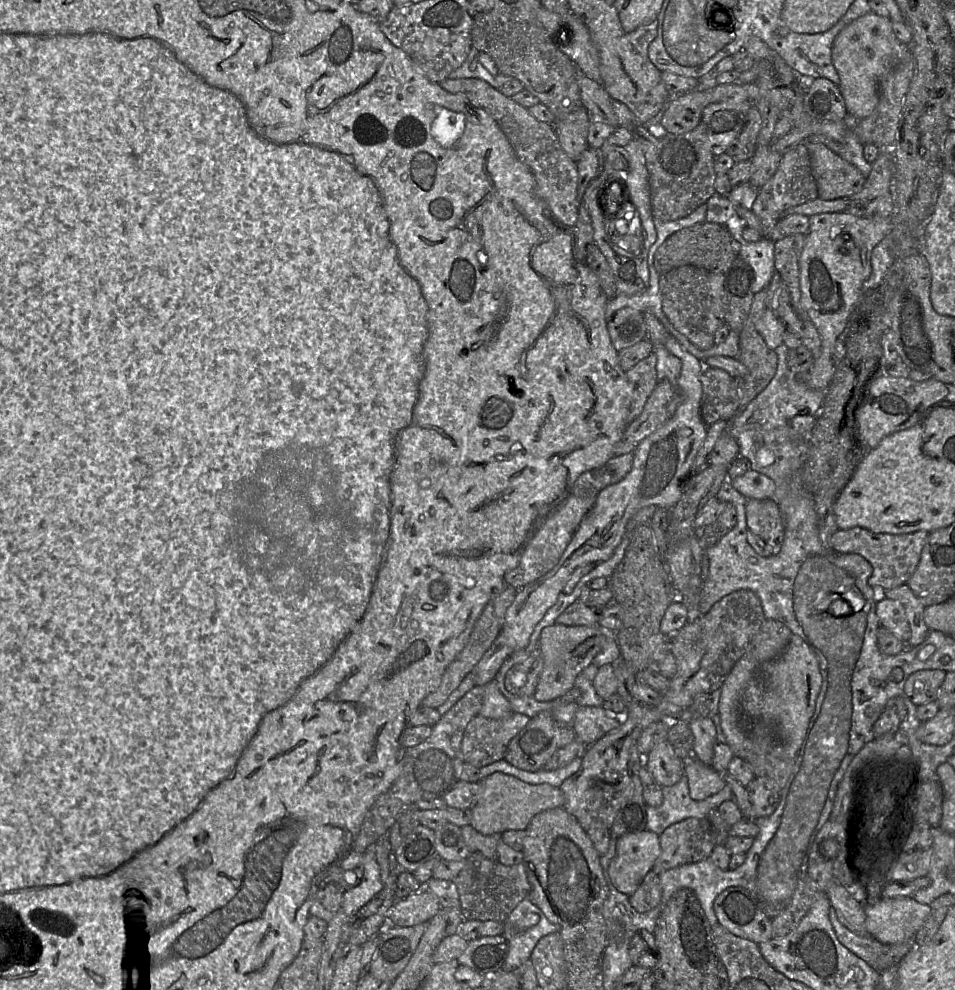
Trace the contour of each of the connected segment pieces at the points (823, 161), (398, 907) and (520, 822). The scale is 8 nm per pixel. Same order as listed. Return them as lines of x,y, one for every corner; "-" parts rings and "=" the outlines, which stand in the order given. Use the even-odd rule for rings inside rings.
808,143
813,177
822,200
834,200
859,192
866,177
860,170
822,143
=
422,888
404,899
396,900
386,914
386,922
397,927
426,924
440,908
437,896
=
495,772
480,782
480,795
470,809
470,825
483,835
500,836
506,830
524,831
534,815
563,807
564,803
564,794
558,787
549,784
531,785
513,776

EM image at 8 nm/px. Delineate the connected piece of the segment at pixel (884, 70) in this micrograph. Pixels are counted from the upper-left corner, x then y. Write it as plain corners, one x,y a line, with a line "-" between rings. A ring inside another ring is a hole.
870,12
841,30
832,46
832,63
840,78
839,88
847,113
857,120
871,115
879,101
880,80
902,63
908,54
910,47
896,38
890,18

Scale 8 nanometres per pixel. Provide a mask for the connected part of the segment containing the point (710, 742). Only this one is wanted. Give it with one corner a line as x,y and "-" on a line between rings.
711,717
691,718
688,721
693,735
693,756
705,765
711,766
716,728

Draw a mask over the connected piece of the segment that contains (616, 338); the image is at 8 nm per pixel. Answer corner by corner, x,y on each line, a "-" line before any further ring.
630,307
616,311
607,323
607,329
611,342
618,352
648,339
643,312

